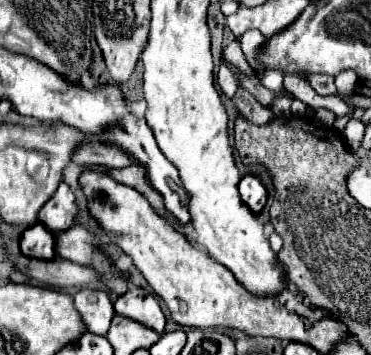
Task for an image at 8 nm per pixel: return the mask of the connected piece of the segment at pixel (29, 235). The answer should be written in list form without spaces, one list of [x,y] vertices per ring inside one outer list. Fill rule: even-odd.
[[[34,224],[28,230],[24,230],[20,248],[22,248],[22,254],[28,258],[38,258],[38,260],[54,260],[56,258],[54,234],[46,232],[46,228],[42,228],[42,224]]]

